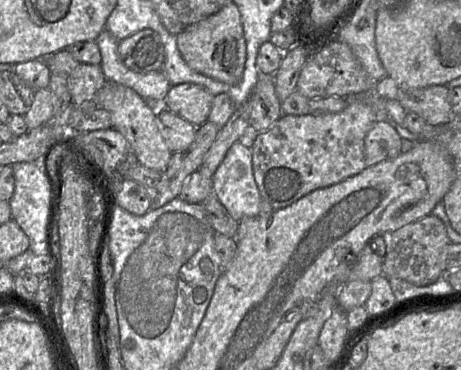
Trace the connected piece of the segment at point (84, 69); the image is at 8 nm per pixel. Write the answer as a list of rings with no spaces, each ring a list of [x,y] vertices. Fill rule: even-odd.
[[[79,64],[68,75],[68,88],[75,105],[93,101],[107,79],[99,65]]]

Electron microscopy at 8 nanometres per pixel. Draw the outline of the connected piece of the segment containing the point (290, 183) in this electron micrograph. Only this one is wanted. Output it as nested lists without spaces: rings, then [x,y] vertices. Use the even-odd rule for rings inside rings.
[[[348,99],[347,107],[338,113],[288,115],[283,114],[268,130],[255,134],[252,146],[253,172],[261,198],[278,210],[320,188],[337,184],[366,169],[364,141],[378,120],[374,110],[360,99]]]

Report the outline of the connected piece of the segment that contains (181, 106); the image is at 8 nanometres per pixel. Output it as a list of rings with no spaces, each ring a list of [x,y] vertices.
[[[184,83],[171,86],[160,107],[199,127],[208,121],[214,97],[200,85]]]

